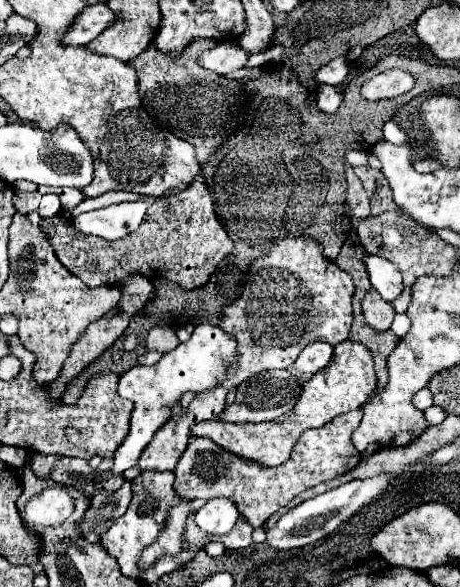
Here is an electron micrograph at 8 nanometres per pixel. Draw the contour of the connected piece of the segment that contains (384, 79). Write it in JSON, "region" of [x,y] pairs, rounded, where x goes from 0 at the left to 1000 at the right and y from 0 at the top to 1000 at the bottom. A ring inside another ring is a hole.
{"region":[[[850,118],[837,121],[802,138],[789,141],[785,148],[785,162],[802,172],[824,172],[824,169],[841,169],[841,165],[867,165],[876,162],[889,148],[898,148],[898,131],[867,121],[867,118]]]}

